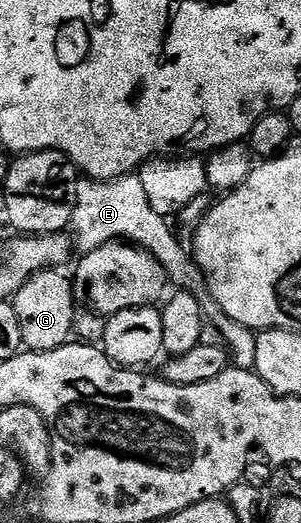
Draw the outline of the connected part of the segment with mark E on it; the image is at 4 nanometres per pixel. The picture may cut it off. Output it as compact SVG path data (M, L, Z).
M130 174L112 180L80 178L77 199L71 229L76 248L80 248L80 252L86 253L101 245L118 241L133 243L160 261L168 282L176 290L200 301L209 297L207 279L202 269L197 266L188 248L186 251L175 237L167 225L166 216L150 208L149 197L137 175Z

